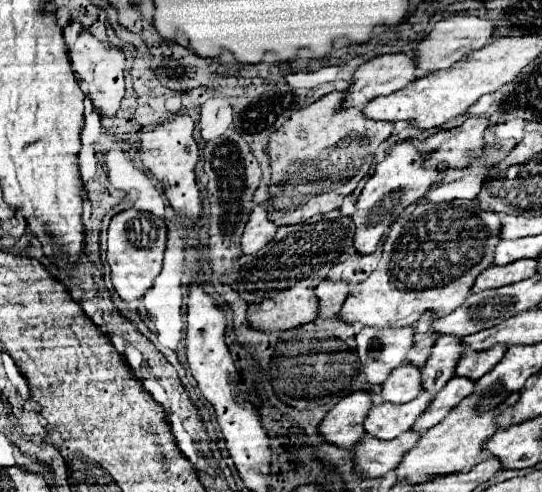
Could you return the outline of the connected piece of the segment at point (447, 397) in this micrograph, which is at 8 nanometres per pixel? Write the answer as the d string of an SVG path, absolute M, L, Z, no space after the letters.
M453 376L445 384L445 388L437 394L437 400L433 400L433 404L425 410L425 416L421 416L421 420L417 420L413 430L427 432L431 426L441 422L463 398L467 398L473 392L475 384L477 384L477 380L471 380L465 376Z

